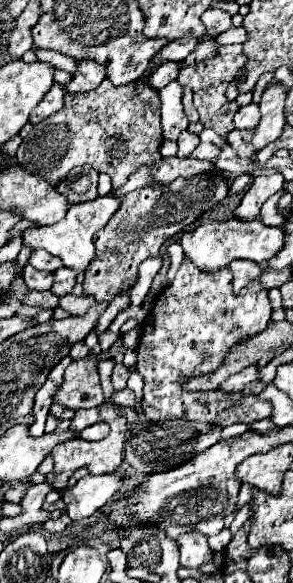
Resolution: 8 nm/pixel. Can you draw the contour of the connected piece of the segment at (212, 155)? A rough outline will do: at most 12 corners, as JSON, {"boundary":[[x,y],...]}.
{"boundary":[[199,144],[193,158],[217,160],[221,148],[215,144]]}

